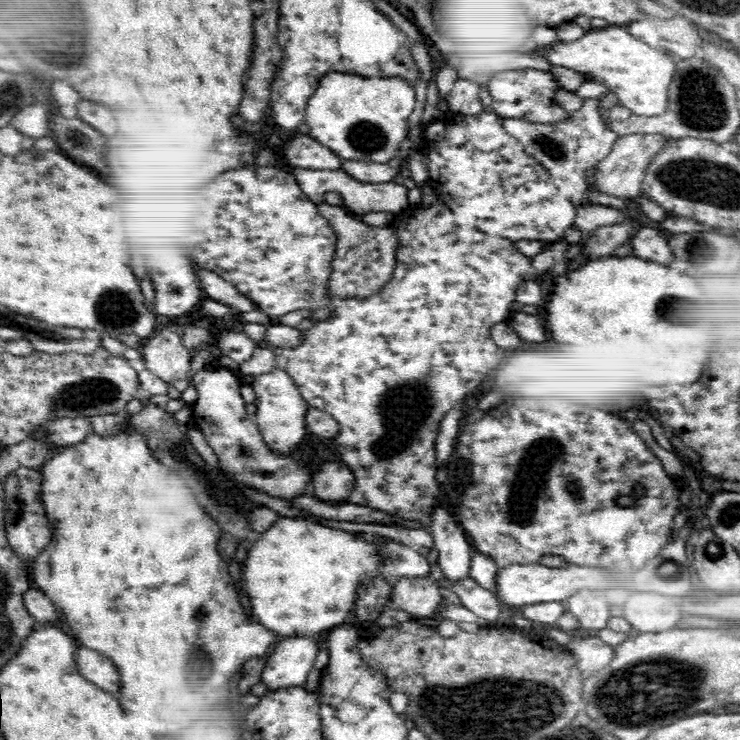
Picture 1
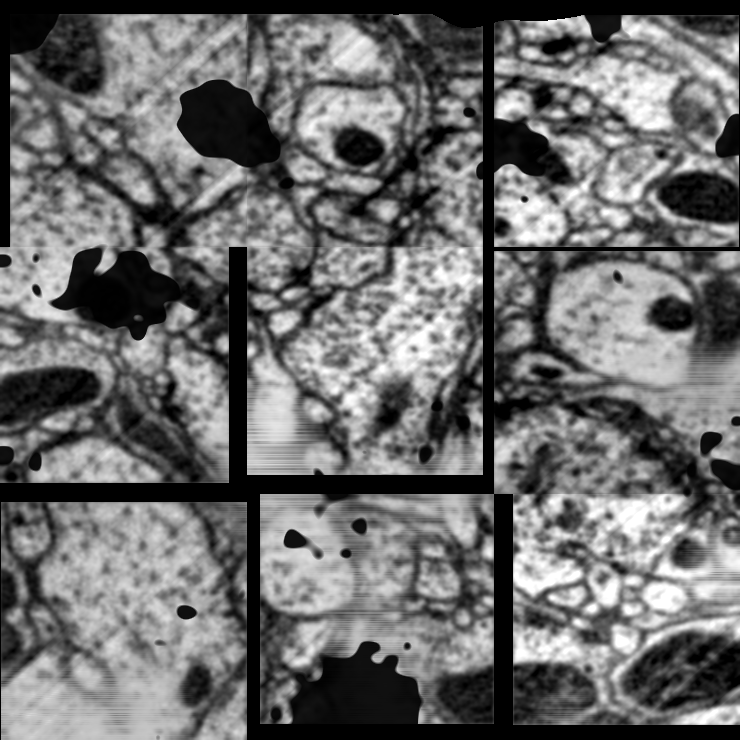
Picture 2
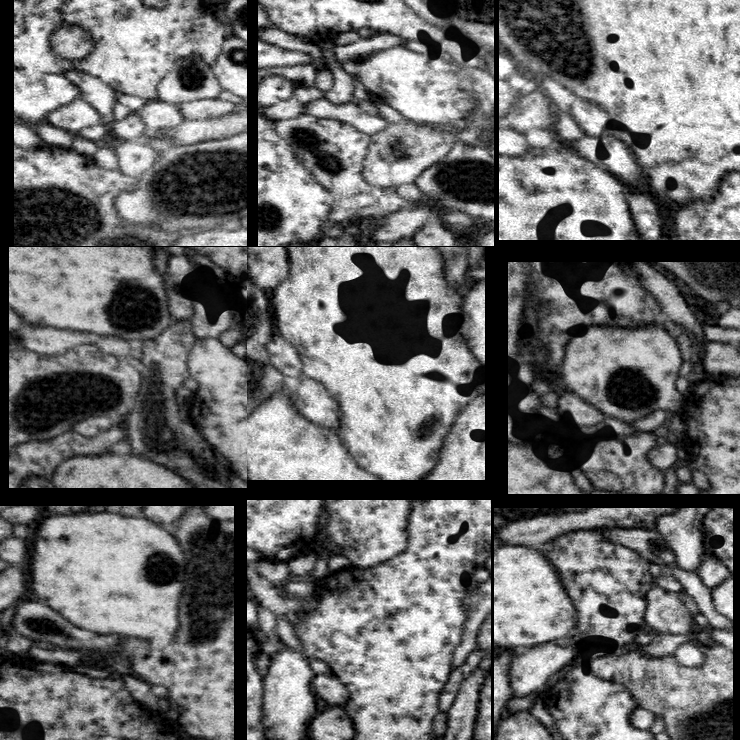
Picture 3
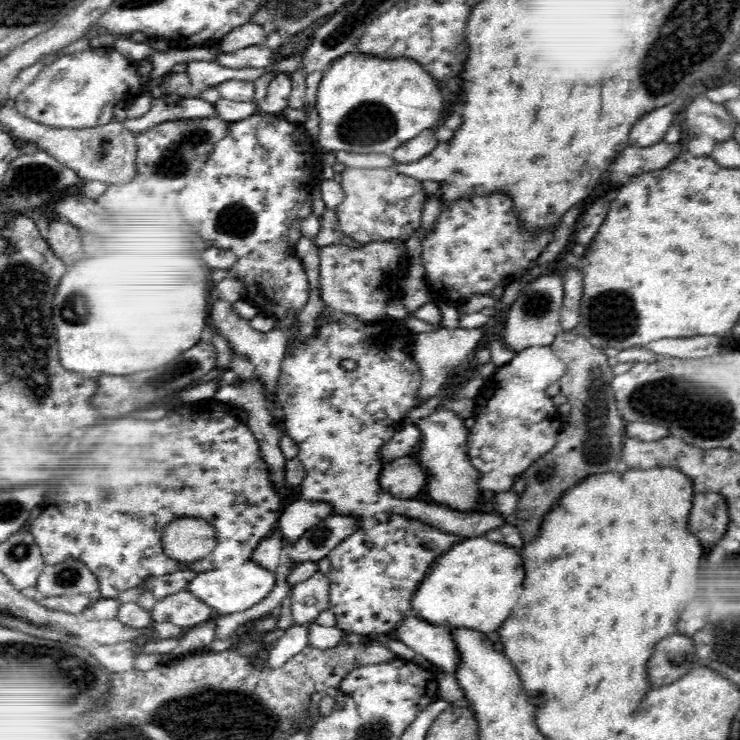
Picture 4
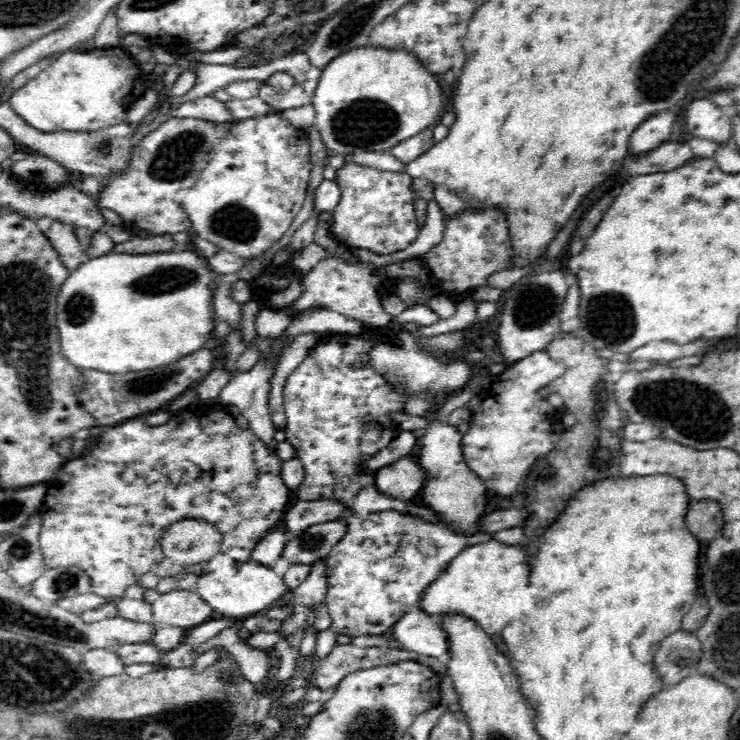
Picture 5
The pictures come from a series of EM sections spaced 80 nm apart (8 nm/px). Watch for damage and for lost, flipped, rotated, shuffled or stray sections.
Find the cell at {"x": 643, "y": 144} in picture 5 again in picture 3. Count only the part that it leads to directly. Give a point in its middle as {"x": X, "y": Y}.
{"x": 594, "y": 120}

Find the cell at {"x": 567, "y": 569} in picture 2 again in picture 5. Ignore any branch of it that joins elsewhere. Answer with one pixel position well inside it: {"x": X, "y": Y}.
{"x": 251, "y": 587}

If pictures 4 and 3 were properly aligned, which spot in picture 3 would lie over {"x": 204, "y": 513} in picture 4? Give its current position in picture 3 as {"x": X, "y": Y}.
{"x": 55, "y": 18}

